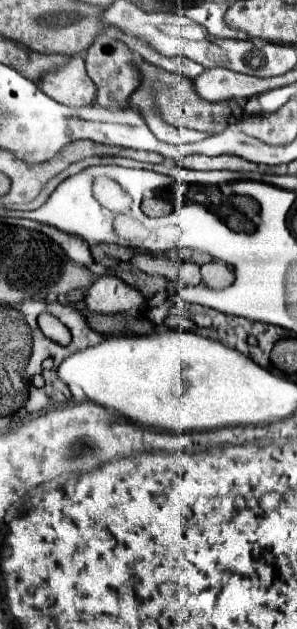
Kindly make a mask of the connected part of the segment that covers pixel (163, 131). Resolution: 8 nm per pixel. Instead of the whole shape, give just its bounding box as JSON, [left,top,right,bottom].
[145,112,209,144]

